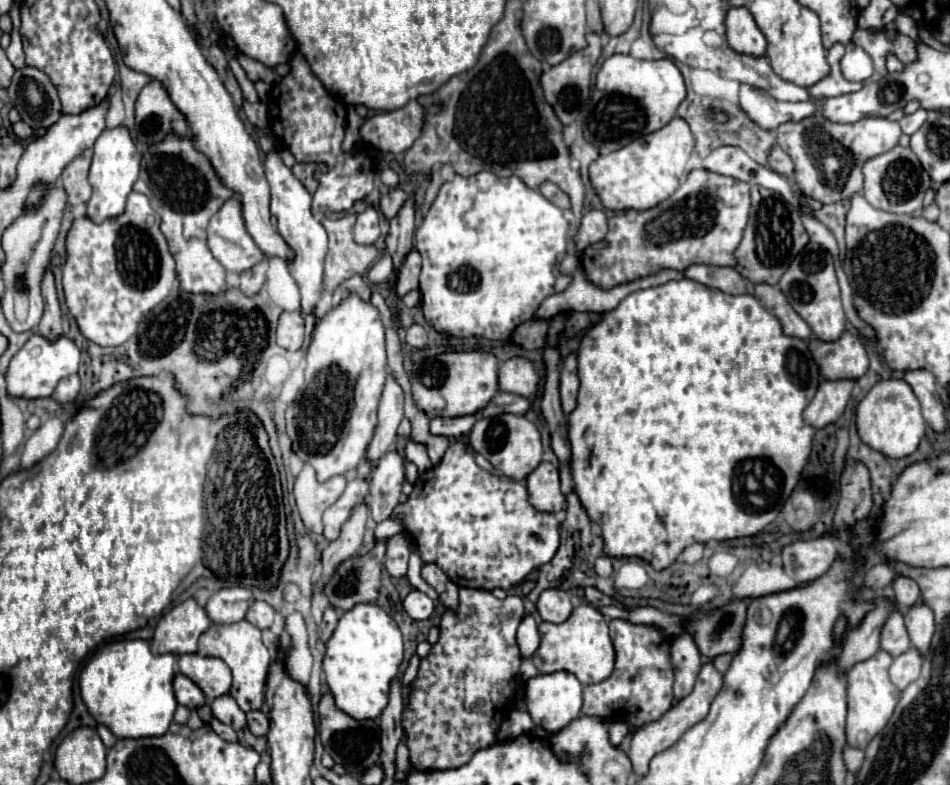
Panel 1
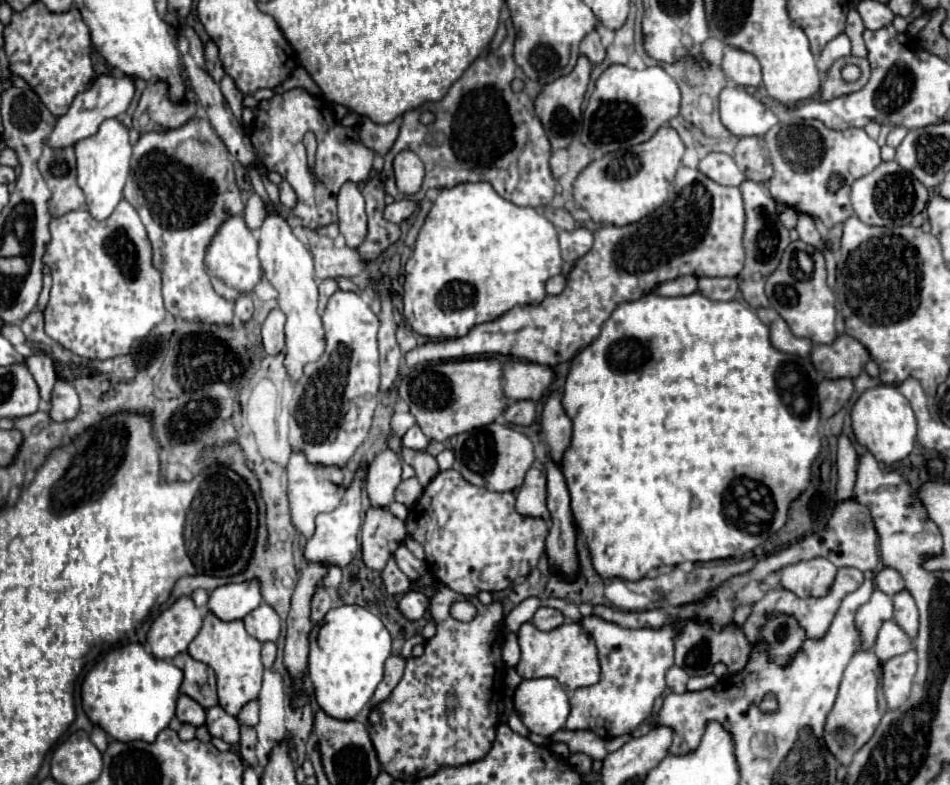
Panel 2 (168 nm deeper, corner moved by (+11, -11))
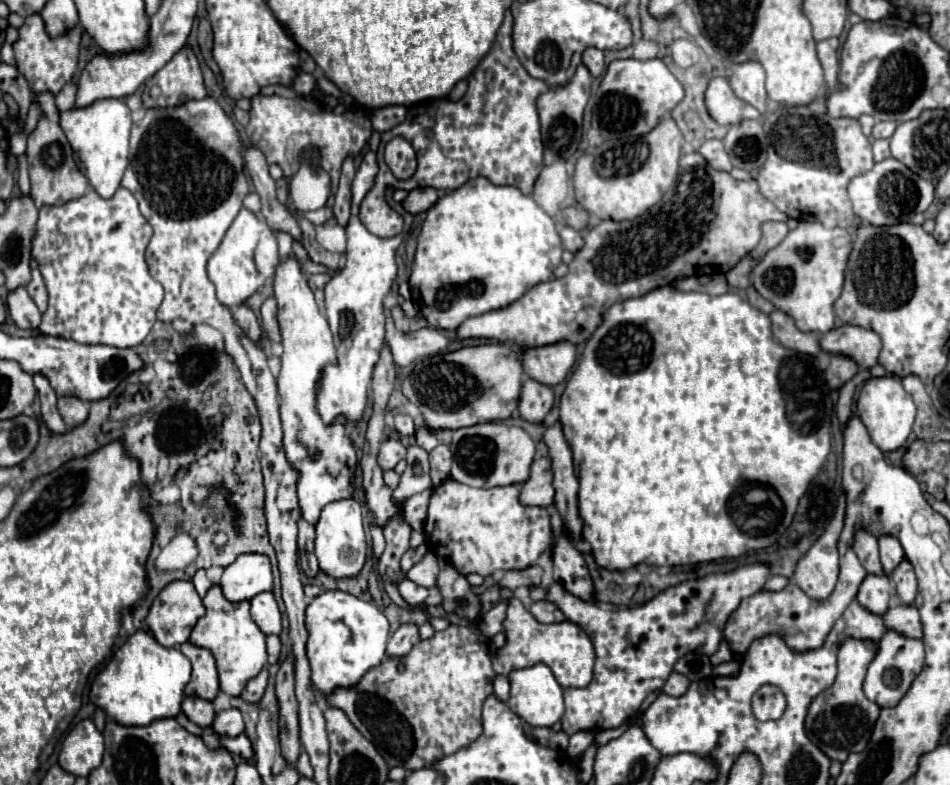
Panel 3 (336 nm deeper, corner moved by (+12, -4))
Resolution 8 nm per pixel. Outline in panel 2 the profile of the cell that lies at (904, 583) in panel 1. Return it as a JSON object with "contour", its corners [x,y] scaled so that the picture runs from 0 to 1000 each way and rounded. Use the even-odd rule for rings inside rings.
{"contour":[[[931,722],[931,725],[920,735],[920,743],[922,743],[922,748],[924,748],[926,753],[931,753],[931,755],[937,758],[937,761],[941,761],[943,755],[952,753],[952,740],[949,740],[947,730],[941,727],[941,725],[935,725],[935,722]]]}

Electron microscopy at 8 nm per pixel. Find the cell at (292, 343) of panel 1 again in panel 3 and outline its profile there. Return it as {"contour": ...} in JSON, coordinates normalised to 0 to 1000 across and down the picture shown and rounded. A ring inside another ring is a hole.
{"contour":[[[281,380],[275,390],[275,415],[285,436],[296,436],[296,423],[292,410],[292,385],[287,380]]]}

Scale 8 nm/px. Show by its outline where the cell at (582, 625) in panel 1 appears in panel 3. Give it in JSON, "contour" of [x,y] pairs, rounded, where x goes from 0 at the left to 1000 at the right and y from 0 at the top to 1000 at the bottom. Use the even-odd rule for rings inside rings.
{"contour":[[[534,762],[534,785],[529,790],[529,805],[534,810],[534,818],[529,825],[521,831],[519,854],[523,859],[536,859],[544,851],[561,848],[561,846],[576,846],[584,861],[584,866],[593,876],[616,876],[622,869],[624,861],[624,843],[626,843],[626,828],[620,815],[620,810],[603,792],[593,790],[586,795],[569,795],[565,792],[557,777],[542,762]]]}

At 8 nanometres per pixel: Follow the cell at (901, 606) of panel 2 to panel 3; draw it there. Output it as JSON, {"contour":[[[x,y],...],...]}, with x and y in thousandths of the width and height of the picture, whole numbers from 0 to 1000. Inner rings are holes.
{"contour":[[[953,711],[942,729],[938,729],[936,739],[942,744],[942,754],[951,769],[961,769],[963,757],[965,757],[965,736],[959,724],[959,716]]]}

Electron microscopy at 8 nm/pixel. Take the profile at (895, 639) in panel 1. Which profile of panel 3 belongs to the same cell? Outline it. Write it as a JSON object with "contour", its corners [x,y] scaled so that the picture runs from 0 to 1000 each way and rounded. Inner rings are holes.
{"contour":[[[940,769],[932,780],[932,795],[938,803],[944,803],[957,813],[972,813],[972,797],[967,790],[967,780],[961,769]]]}

